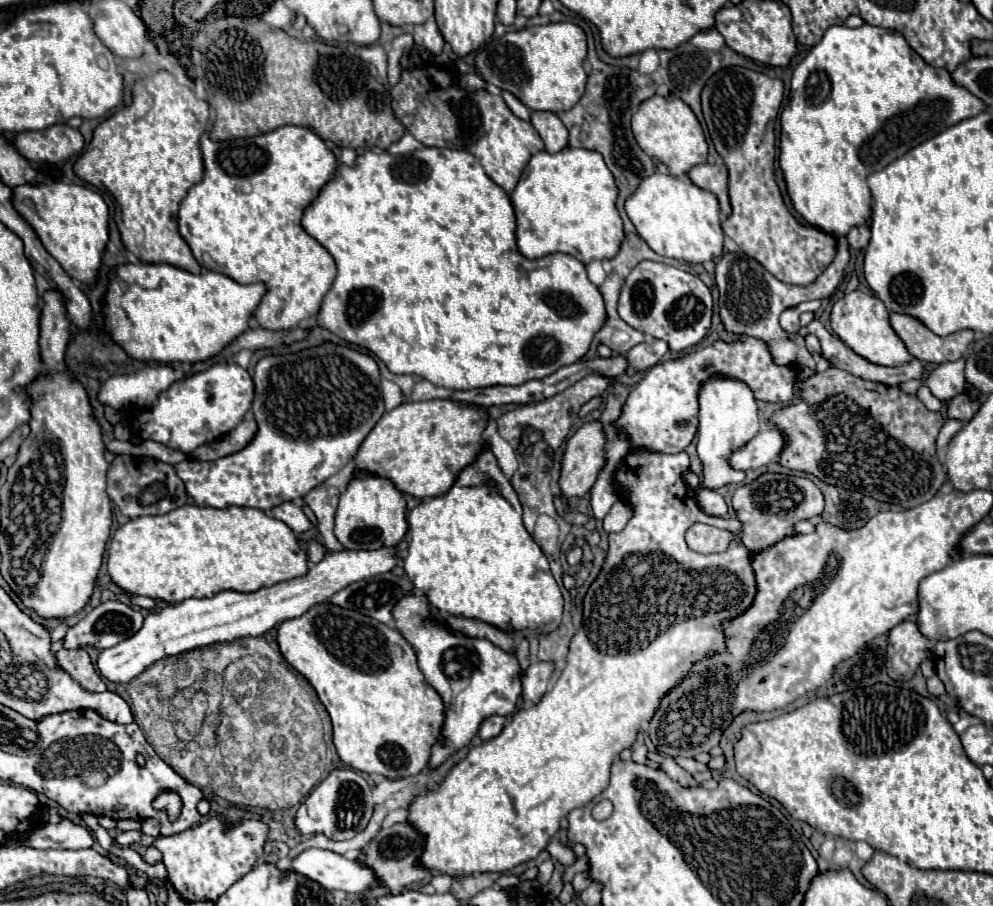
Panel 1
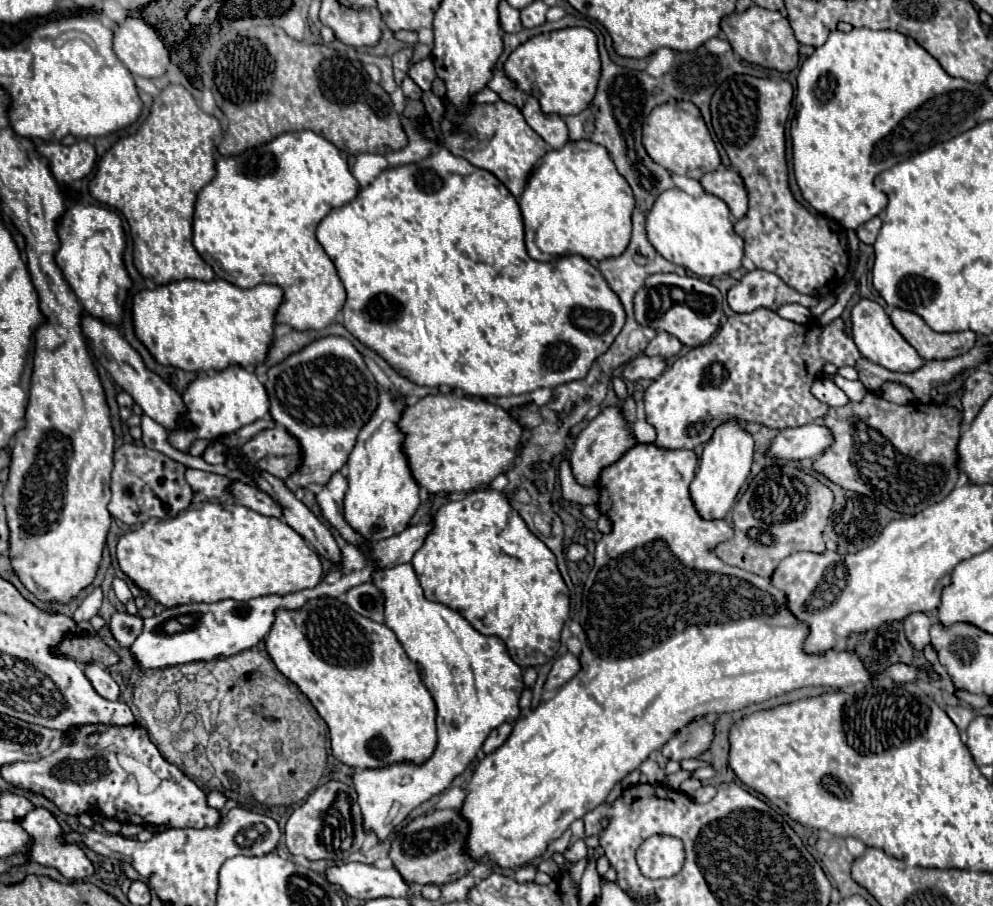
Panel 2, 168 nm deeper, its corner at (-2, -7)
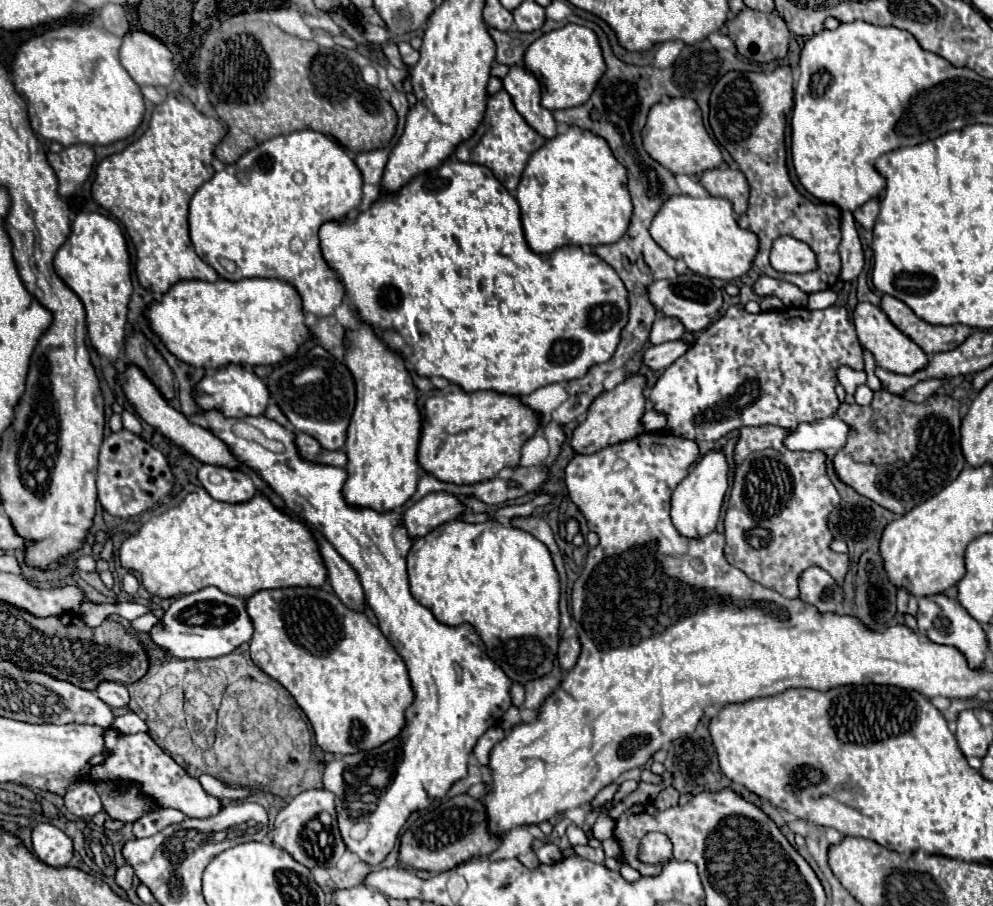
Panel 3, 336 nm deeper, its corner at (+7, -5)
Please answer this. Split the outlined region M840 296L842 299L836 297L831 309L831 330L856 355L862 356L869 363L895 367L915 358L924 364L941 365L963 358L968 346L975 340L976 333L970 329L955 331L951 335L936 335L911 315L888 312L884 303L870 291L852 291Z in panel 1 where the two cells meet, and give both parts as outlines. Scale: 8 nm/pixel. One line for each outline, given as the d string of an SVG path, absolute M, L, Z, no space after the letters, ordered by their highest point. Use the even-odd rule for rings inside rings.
M852 291L842 293L842 299L836 297L830 313L830 327L840 340L844 342L856 355L862 356L869 363L885 367L904 365L911 361L912 355L889 322L889 312L886 306L870 291Z
M889 312L889 322L912 358L924 364L941 365L958 361L965 356L976 336L970 329L939 336L915 317L900 313Z

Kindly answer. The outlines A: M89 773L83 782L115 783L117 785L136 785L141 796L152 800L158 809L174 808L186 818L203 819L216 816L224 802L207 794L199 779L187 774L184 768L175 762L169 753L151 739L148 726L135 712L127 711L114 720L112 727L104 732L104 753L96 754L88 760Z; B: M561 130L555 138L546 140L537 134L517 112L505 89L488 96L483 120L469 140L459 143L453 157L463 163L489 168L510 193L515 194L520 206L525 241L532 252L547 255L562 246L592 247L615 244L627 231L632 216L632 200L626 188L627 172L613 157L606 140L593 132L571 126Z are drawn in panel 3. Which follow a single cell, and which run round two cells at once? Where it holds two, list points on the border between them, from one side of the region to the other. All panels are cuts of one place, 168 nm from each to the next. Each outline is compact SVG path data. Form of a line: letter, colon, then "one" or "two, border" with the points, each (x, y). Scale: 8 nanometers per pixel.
A: two, border (111, 727), (123, 733), (134, 733), (136, 731), (147, 733)
B: two, border (546, 140), (526, 161), (515, 188), (515, 193)

